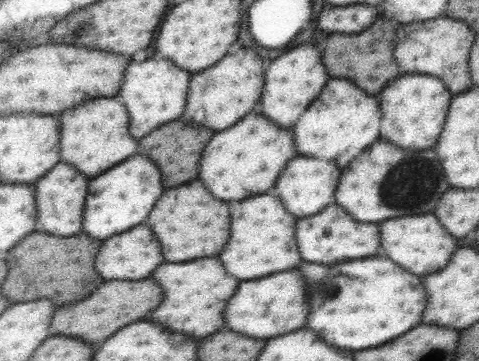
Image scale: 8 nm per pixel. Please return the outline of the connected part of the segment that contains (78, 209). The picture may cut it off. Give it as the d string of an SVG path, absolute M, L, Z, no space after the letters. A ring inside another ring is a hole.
M60 161L35 183L36 206L38 206L38 219L35 231L44 231L54 236L78 234L82 232L82 215L86 205L89 177L82 174L72 164Z

